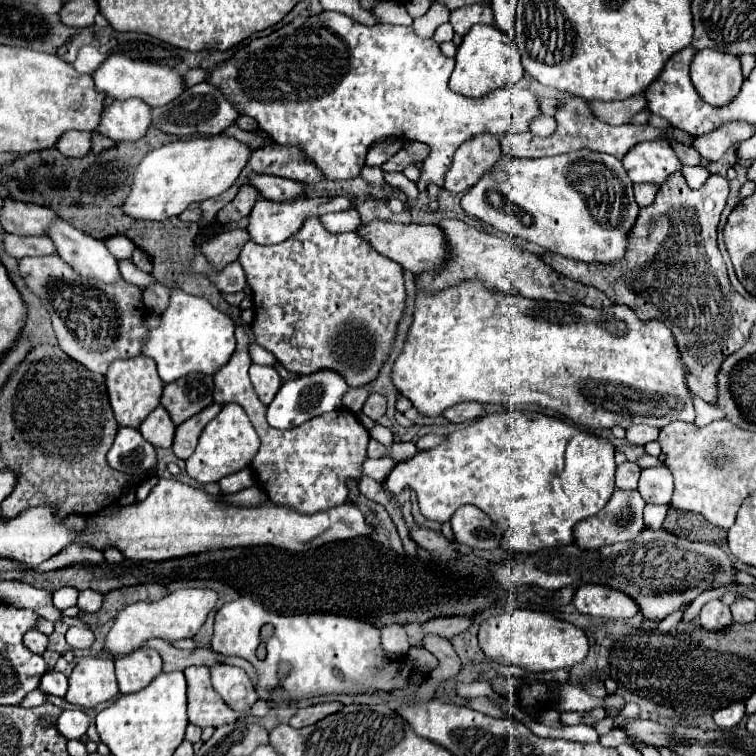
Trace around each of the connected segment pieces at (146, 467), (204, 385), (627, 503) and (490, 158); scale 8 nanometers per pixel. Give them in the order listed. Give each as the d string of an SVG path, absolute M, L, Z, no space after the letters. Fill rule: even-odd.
M119 427L115 443L107 453L107 463L115 471L139 479L157 467L157 453L137 429Z
M189 373L175 383L165 385L161 405L175 425L181 425L195 413L213 403L213 377L205 373Z
M615 489L609 503L595 517L589 517L589 519L581 521L579 527L575 527L577 545L587 547L587 549L599 549L599 547L613 545L613 543L619 543L619 541L635 539L645 527L643 525L643 507L645 507L645 503L643 503L639 491Z
M479 135L463 143L453 159L451 171L445 177L445 189L461 193L471 189L485 171L489 171L499 157L499 141L493 135Z

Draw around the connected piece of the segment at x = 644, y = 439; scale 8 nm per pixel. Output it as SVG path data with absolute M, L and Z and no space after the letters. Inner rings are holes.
M635 425L627 429L627 441L631 445L645 445L649 441L657 441L657 437L659 437L659 429L649 425Z

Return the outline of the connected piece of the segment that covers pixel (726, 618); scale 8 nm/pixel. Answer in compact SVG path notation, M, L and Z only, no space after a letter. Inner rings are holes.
M709 601L703 605L701 615L699 615L699 623L713 633L723 633L727 627L731 627L733 623L733 615L729 611L727 605L723 605L721 601Z

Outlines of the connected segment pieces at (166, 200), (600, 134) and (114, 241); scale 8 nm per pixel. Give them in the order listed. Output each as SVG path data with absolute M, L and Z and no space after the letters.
M225 133L215 137L199 137L187 141L171 141L151 153L139 163L133 175L131 195L123 205L123 211L135 219L145 221L165 221L169 217L181 215L191 203L217 197L227 191L243 167L249 163L253 149Z
M569 97L565 99L565 105L557 111L555 115L557 119L557 131L551 137L533 137L531 133L527 135L507 135L501 139L501 159L513 159L513 157L529 157L529 159L537 159L537 157L553 157L553 155L565 155L571 151L581 151L581 149L589 149L589 151L601 151L601 153L609 153L617 159L623 159L625 153L635 147L641 141L647 139L661 139L665 135L663 129L655 129L651 125L609 125L599 121L593 111L589 109L589 105L583 99L577 97Z
M113 235L113 237L105 239L105 247L111 251L111 255L115 259L131 259L131 253L135 249L133 241L127 239L125 235Z

